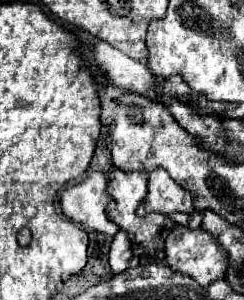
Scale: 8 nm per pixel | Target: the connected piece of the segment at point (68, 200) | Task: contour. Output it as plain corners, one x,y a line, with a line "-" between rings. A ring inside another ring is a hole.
92,172
84,182
66,188
60,194
64,216
96,232
114,236
120,228
106,218
106,208
112,204
112,198
106,194
106,184
108,176
104,172

